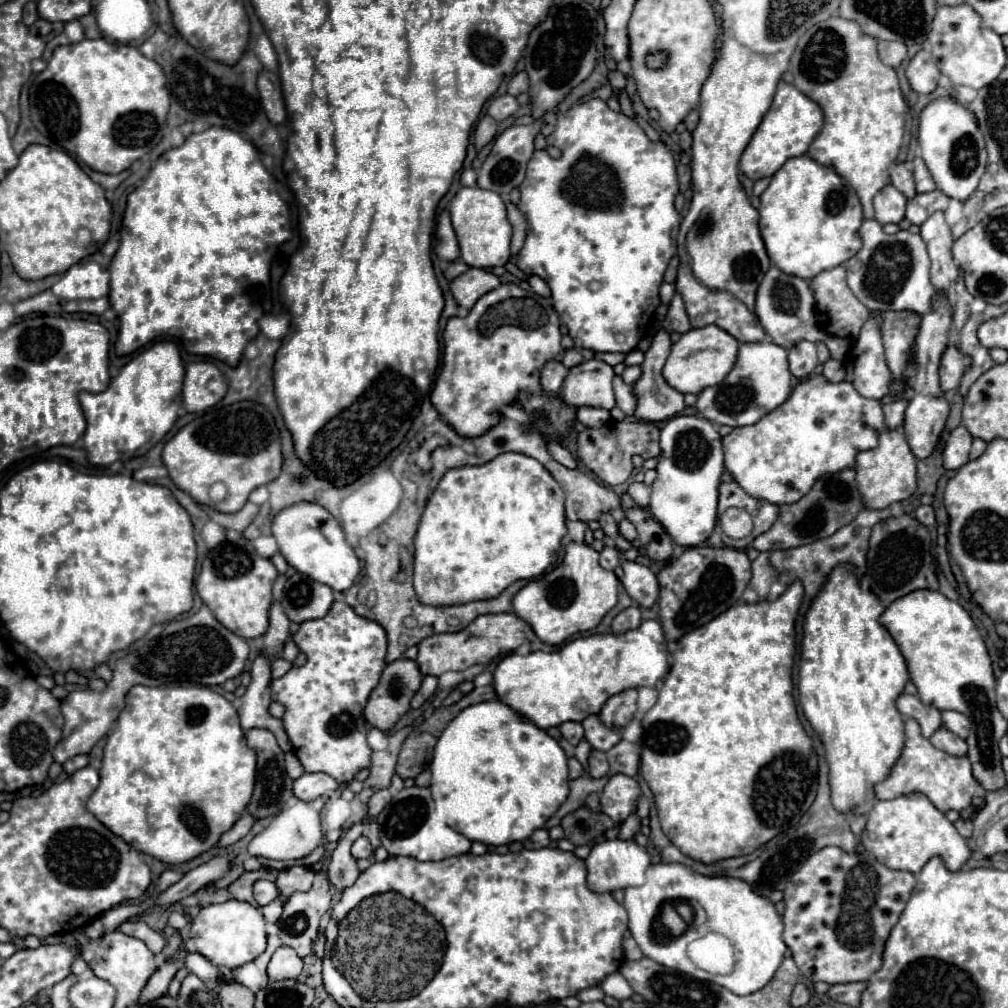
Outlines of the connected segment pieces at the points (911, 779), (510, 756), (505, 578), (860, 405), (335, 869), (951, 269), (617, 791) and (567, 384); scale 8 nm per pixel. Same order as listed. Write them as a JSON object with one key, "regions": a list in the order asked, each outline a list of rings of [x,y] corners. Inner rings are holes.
{"regions":[[[[915,719],[905,721],[905,747],[897,763],[893,765],[891,773],[885,781],[875,785],[875,797],[877,799],[895,799],[899,795],[909,793],[923,793],[929,797],[929,801],[943,813],[955,809],[963,811],[971,805],[971,799],[977,795],[979,785],[971,775],[971,763],[967,757],[951,757],[945,751],[933,747],[929,739],[921,735],[919,723]]],[[[483,701],[463,709],[441,733],[431,773],[434,809],[429,821],[449,823],[467,839],[495,847],[527,839],[569,795],[565,751],[503,701]]],[[[501,453],[479,467],[449,469],[431,493],[415,533],[415,593],[427,605],[455,605],[493,599],[519,579],[533,579],[555,563],[565,527],[565,493],[533,457]]],[[[817,375],[801,381],[781,407],[757,423],[735,427],[723,437],[725,467],[747,495],[773,505],[789,505],[797,503],[821,475],[853,469],[857,453],[873,449],[883,431],[879,401],[861,397],[847,381],[829,383]]],[[[357,823],[353,825],[337,843],[335,851],[333,851],[333,857],[331,857],[331,865],[327,869],[327,875],[329,875],[329,881],[331,885],[337,889],[337,891],[345,891],[347,887],[351,887],[355,883],[355,879],[359,877],[361,869],[357,865],[357,859],[351,855],[351,845],[357,837],[363,835],[363,829],[365,825],[363,823]]],[[[935,211],[921,225],[921,239],[925,241],[931,259],[931,281],[935,289],[947,291],[949,283],[957,279],[959,269],[951,257],[953,237],[951,237],[951,227],[945,223],[943,211]]],[[[613,775],[601,793],[601,811],[615,823],[623,823],[631,813],[637,811],[641,789],[635,779],[627,775]]],[[[601,359],[583,361],[577,367],[571,367],[565,381],[563,381],[563,399],[565,403],[573,407],[603,407],[613,409],[615,407],[615,395],[613,395],[613,381],[615,373],[613,367],[609,367]]]]}

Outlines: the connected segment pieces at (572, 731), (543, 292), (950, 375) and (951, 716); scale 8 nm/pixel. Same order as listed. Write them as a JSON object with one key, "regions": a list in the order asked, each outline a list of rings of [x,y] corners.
{"regions":[[[[567,721],[563,725],[559,725],[561,735],[571,743],[571,745],[579,745],[579,741],[583,739],[583,725],[575,723],[575,721]]],[[[529,277],[529,285],[531,285],[531,289],[537,293],[537,295],[541,295],[541,297],[549,297],[551,295],[551,291],[549,291],[549,285],[541,279],[541,277]]],[[[949,345],[941,357],[941,367],[939,367],[939,375],[941,375],[941,389],[943,391],[951,391],[957,389],[961,383],[963,373],[971,367],[971,359],[969,355],[965,355],[959,347]]],[[[941,711],[941,717],[943,717],[943,723],[949,731],[953,731],[955,735],[959,735],[963,739],[967,737],[971,721],[963,713],[959,713],[959,711]]]]}

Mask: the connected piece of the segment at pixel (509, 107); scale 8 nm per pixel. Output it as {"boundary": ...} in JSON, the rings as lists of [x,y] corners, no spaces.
{"boundary":[[[501,95],[501,97],[497,97],[497,99],[491,101],[487,113],[489,113],[495,121],[503,121],[503,119],[511,117],[511,115],[517,111],[517,107],[519,107],[519,105],[517,105],[517,99],[515,99],[515,97],[511,97],[511,95]]]}

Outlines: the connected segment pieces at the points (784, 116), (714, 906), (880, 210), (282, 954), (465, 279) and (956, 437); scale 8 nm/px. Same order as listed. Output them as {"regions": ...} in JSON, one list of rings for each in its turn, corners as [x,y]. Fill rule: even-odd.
{"regions":[[[[781,81],[777,85],[777,93],[773,97],[771,109],[765,113],[761,125],[757,127],[753,139],[749,141],[747,149],[741,155],[741,163],[739,163],[741,171],[753,181],[761,177],[771,177],[787,159],[805,155],[809,143],[821,131],[821,127],[823,127],[821,107],[815,101],[811,101],[807,95],[797,91],[797,87],[793,87],[791,83]]],[[[655,863],[647,869],[647,881],[641,887],[627,887],[625,889],[625,901],[623,907],[629,913],[629,931],[633,939],[637,941],[639,949],[645,957],[677,969],[677,972],[693,976],[703,983],[715,983],[727,987],[735,995],[749,995],[753,991],[759,991],[769,983],[779,969],[783,955],[787,951],[787,945],[781,939],[783,933],[783,921],[777,913],[775,905],[759,895],[749,883],[735,877],[707,877],[701,873],[695,873],[691,867],[685,867],[681,863]],[[667,901],[687,901],[694,911],[691,925],[681,933],[673,935],[663,923],[657,923],[657,915],[661,907]],[[706,914],[705,923],[699,925],[697,915]]],[[[885,185],[873,199],[875,207],[875,219],[881,225],[887,223],[899,223],[905,217],[905,205],[907,199],[901,191],[897,191],[893,185]]],[[[283,945],[273,953],[273,957],[269,961],[269,967],[267,967],[267,975],[271,979],[277,979],[277,981],[281,981],[281,979],[297,979],[301,969],[303,969],[301,957],[291,947]]],[[[469,269],[467,273],[459,275],[451,283],[451,293],[453,293],[457,305],[471,309],[477,303],[479,297],[497,289],[499,285],[501,285],[501,281],[499,281],[497,275],[487,273],[483,269]]],[[[959,425],[957,429],[951,431],[951,437],[947,439],[945,451],[943,451],[943,465],[945,469],[959,469],[969,461],[969,451],[971,451],[973,437],[969,431]]]]}

